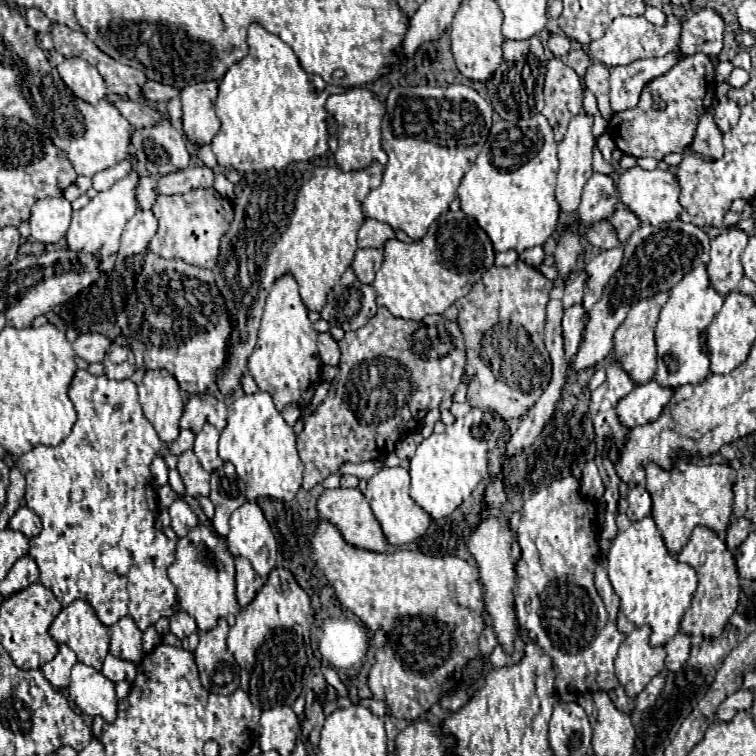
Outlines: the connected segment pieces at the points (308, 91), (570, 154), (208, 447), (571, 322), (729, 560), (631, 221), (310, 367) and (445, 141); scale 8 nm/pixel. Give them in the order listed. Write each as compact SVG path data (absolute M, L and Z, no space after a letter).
M256 22L248 26L248 48L248 56L234 62L220 80L216 100L220 130L212 138L212 150L218 158L218 164L224 168L234 168L242 174L270 168L280 170L290 162L302 162L322 156L328 150L328 112L324 108L324 102L328 96L340 92L342 88L326 84L318 74L306 74L294 50Z
M578 114L572 118L568 126L566 138L558 144L558 160L560 160L560 170L558 170L558 186L556 186L556 200L560 204L562 212L574 212L580 204L582 188L592 176L592 148L596 144L596 138L592 134L592 118L588 114Z
M204 424L204 428L196 434L196 440L194 440L194 454L198 456L200 464L208 472L224 464L224 460L220 460L218 456L218 436L220 432L212 424Z
M580 304L570 306L564 310L564 318L562 318L562 328L564 328L564 352L566 352L566 360L570 360L580 346L582 340L582 332L584 332L584 308Z
M696 526L688 544L678 554L680 562L686 562L696 568L698 572L698 590L692 598L692 606L686 610L682 618L682 632L686 634L702 634L704 638L716 638L722 634L728 618L734 614L738 606L738 594L740 594L740 582L736 572L736 560L734 554L728 550L726 542L710 528Z
M624 204L618 206L618 210L616 210L614 216L610 218L610 222L612 222L612 226L616 228L620 242L626 242L626 240L630 238L630 234L634 232L634 228L638 228L638 224L640 224L638 216L636 216L632 210L628 210Z
M290 274L280 276L272 284L258 330L258 342L248 358L248 370L254 376L258 388L272 396L278 410L288 404L298 404L300 408L304 408L312 400L314 390L320 384L322 362L316 348L316 330L300 298L298 282Z
M452 84L446 88L432 86L396 86L386 98L386 116L382 122L382 148L388 154L382 184L374 188L362 202L368 218L404 230L412 240L422 240L430 224L448 212L450 202L456 198L456 188L466 170L476 160L492 126L492 106L474 88Z

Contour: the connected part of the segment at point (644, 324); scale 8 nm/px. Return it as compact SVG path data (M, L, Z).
M658 292L654 298L640 300L632 304L626 320L614 334L614 358L620 362L620 366L628 372L628 376L634 380L634 384L642 386L650 382L656 374L656 342L654 342L654 328L658 322L660 308L668 300L668 292Z

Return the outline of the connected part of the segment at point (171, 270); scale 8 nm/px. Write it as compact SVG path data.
M148 254L136 288L118 316L122 336L130 342L136 366L168 370L184 392L206 392L222 374L228 358L232 322L212 270Z

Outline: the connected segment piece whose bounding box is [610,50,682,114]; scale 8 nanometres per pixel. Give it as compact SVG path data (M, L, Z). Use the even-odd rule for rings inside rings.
M680 50L668 52L662 58L646 58L628 66L610 68L610 106L618 114L634 108L640 100L640 90L656 76L666 74L682 58Z

